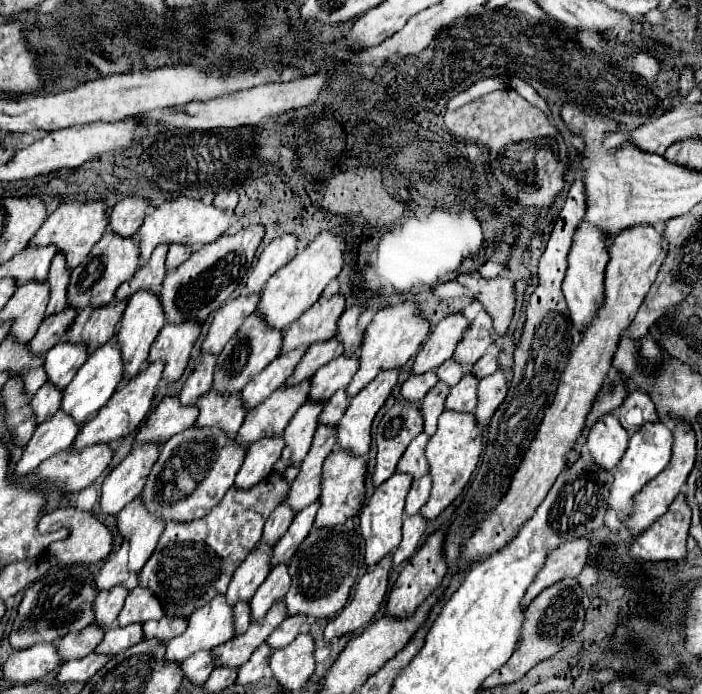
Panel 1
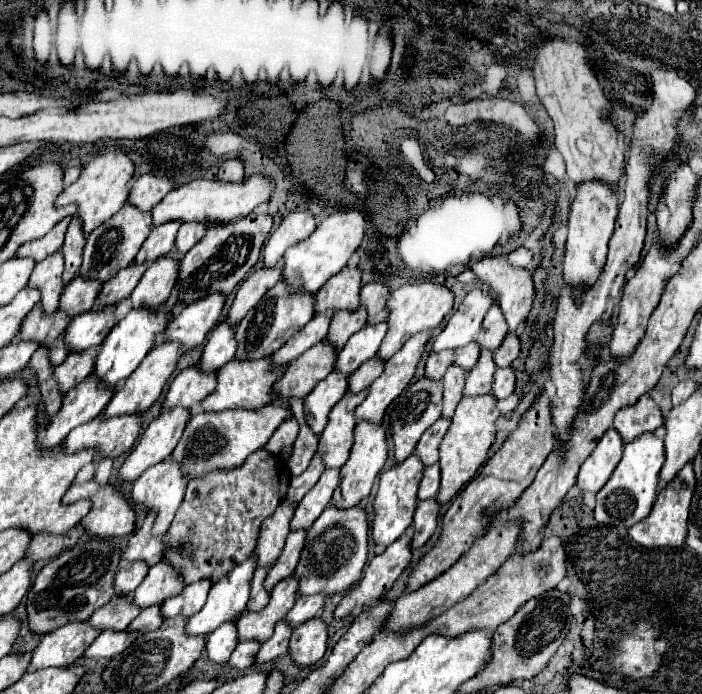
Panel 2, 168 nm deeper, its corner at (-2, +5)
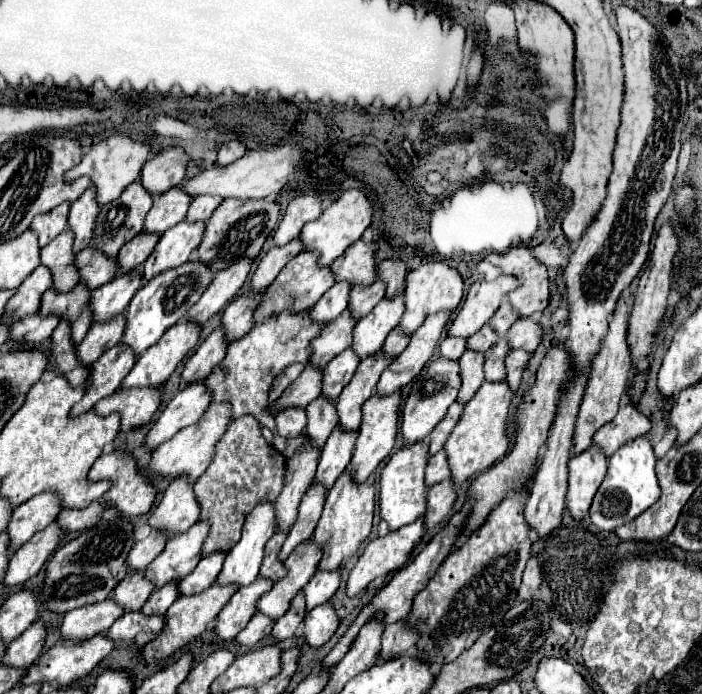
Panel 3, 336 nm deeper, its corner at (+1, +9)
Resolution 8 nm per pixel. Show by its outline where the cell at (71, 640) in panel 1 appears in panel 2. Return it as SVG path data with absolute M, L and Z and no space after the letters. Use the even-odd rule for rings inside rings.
M113 596L109 604L99 608L91 618L89 624L101 630L115 630L121 632L129 626L129 622L139 614L141 610L125 596Z

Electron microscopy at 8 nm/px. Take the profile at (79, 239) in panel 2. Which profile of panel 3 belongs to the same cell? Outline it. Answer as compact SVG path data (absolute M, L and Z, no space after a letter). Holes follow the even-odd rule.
M90 186L70 208L68 216L68 228L76 234L74 238L74 252L80 252L88 246L90 236L94 232L94 220L100 212L100 204L94 196L94 186Z

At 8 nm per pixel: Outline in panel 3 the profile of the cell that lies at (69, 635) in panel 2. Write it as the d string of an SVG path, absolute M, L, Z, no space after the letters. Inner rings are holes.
M106 598L98 604L80 606L66 614L62 622L62 638L82 642L98 632L106 632L110 624L114 624L114 620L122 618L124 614L126 610L112 598Z

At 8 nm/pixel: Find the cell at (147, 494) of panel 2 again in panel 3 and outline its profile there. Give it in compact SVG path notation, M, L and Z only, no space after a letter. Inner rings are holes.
M210 404L204 416L196 424L182 428L182 432L178 432L176 436L172 436L170 440L166 440L154 450L148 474L150 476L170 476L170 478L178 478L184 474L190 480L198 480L202 472L210 466L210 460L214 458L214 448L218 440L224 436L230 422L232 422L230 404Z

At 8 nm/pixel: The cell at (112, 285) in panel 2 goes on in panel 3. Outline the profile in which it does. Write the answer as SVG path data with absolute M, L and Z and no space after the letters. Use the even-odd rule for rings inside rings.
M142 230L138 236L134 236L134 240L130 240L126 246L122 246L120 254L118 254L118 266L122 272L128 272L136 266L140 266L150 252L156 246L156 240L160 238L160 234L150 234L146 230Z

